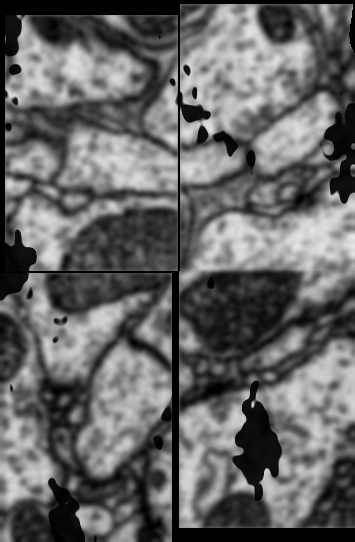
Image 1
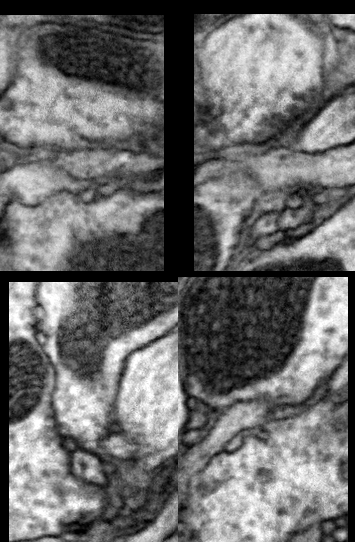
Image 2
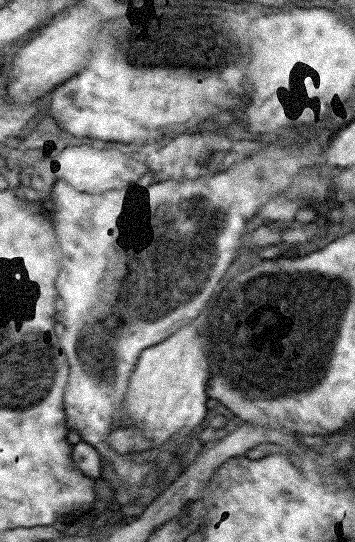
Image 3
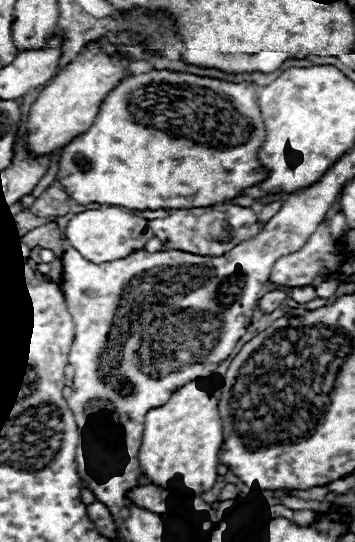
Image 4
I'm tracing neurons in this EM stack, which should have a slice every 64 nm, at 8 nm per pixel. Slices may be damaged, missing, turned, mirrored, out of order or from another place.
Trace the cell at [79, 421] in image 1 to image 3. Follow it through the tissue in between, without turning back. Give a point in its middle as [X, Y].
[126, 441]

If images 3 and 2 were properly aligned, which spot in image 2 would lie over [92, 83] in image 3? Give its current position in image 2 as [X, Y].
[28, 91]

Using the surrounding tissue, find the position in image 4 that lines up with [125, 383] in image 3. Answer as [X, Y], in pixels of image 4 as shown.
[132, 440]

